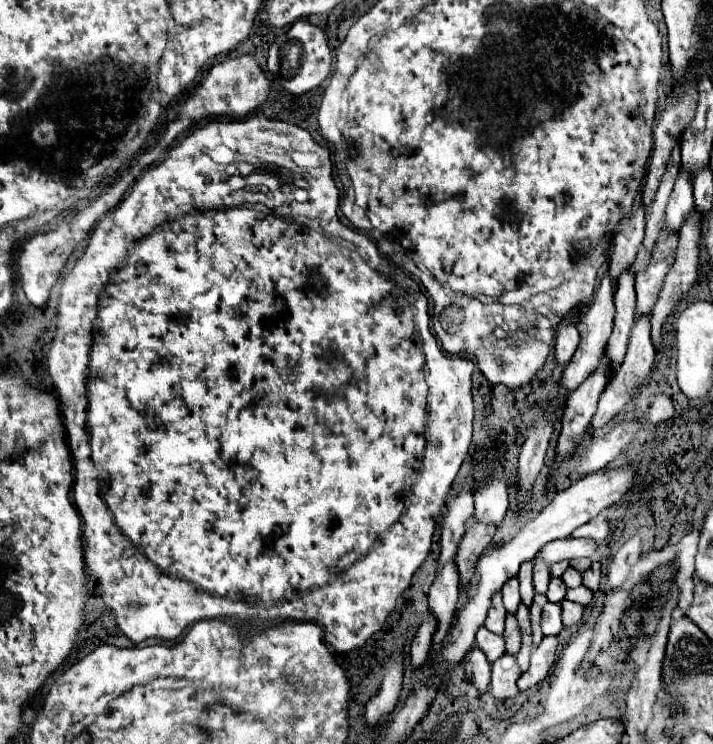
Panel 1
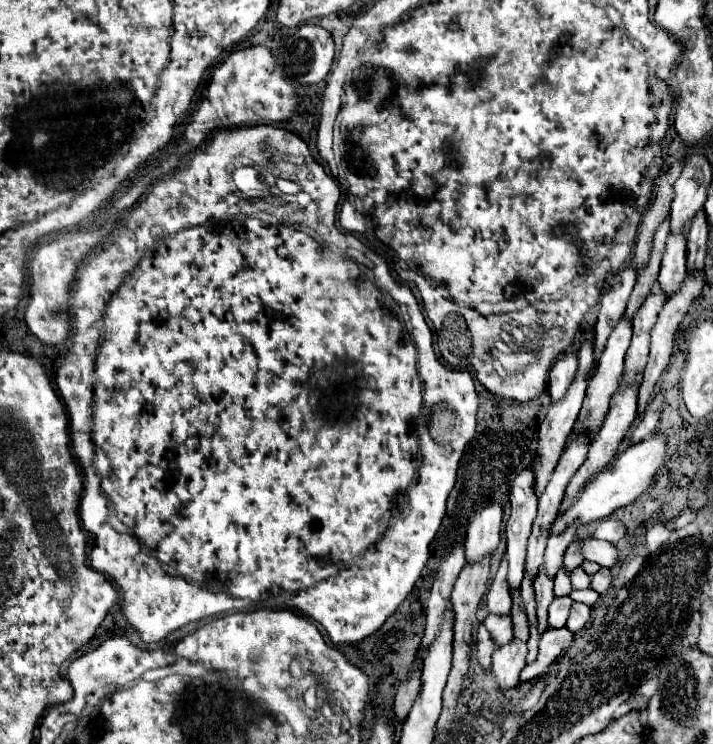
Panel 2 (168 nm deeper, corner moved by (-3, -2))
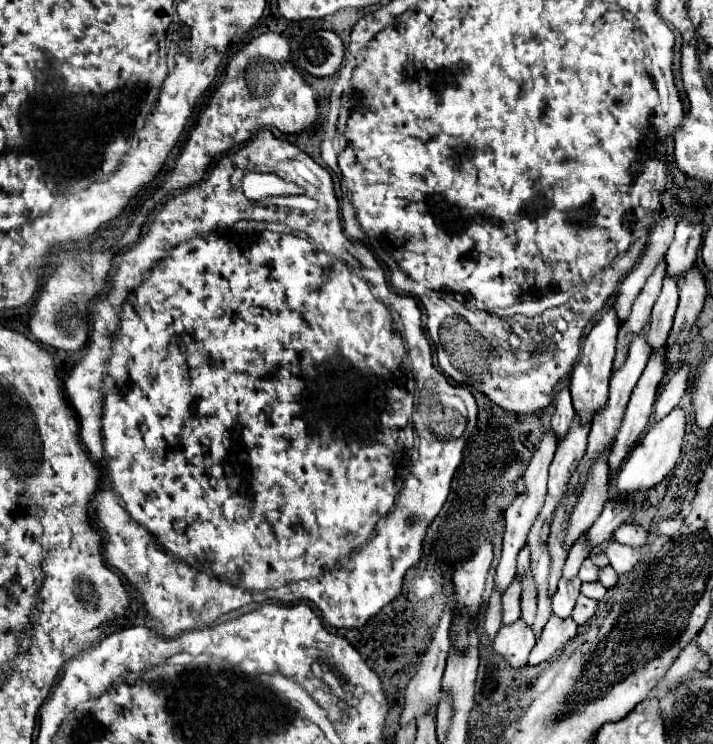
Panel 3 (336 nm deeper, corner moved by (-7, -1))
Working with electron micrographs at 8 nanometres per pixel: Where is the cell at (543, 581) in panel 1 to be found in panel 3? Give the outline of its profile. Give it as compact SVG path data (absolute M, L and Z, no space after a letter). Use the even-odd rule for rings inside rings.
M605 453L603 457L599 457L595 461L595 465L587 477L587 483L581 491L579 503L569 517L565 549L571 549L571 545L577 541L577 537L589 529L589 525L603 511L607 499L609 499L609 467L607 467L607 453Z

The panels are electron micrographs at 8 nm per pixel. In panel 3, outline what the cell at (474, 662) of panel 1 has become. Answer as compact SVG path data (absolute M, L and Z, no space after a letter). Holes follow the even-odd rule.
M493 591L491 599L487 603L485 617L483 617L483 629L485 629L487 637L493 639L497 635L499 627L501 627L501 593Z

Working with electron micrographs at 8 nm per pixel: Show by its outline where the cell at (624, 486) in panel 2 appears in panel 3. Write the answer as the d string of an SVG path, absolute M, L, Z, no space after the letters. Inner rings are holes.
M675 407L667 417L657 421L645 435L643 439L633 447L631 455L623 461L623 465L617 471L615 477L615 487L619 489L619 495L629 495L639 489L649 489L665 479L665 475L675 467L679 453L681 453L681 443L685 435L685 411L681 407Z

